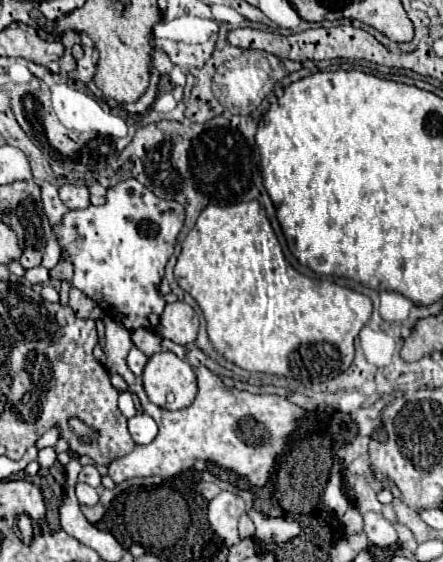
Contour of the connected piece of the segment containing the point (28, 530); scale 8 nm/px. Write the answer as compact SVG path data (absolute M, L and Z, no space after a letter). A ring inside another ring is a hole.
M21 514L17 517L18 527L25 538L32 538L34 536L34 523L32 519L26 514Z

